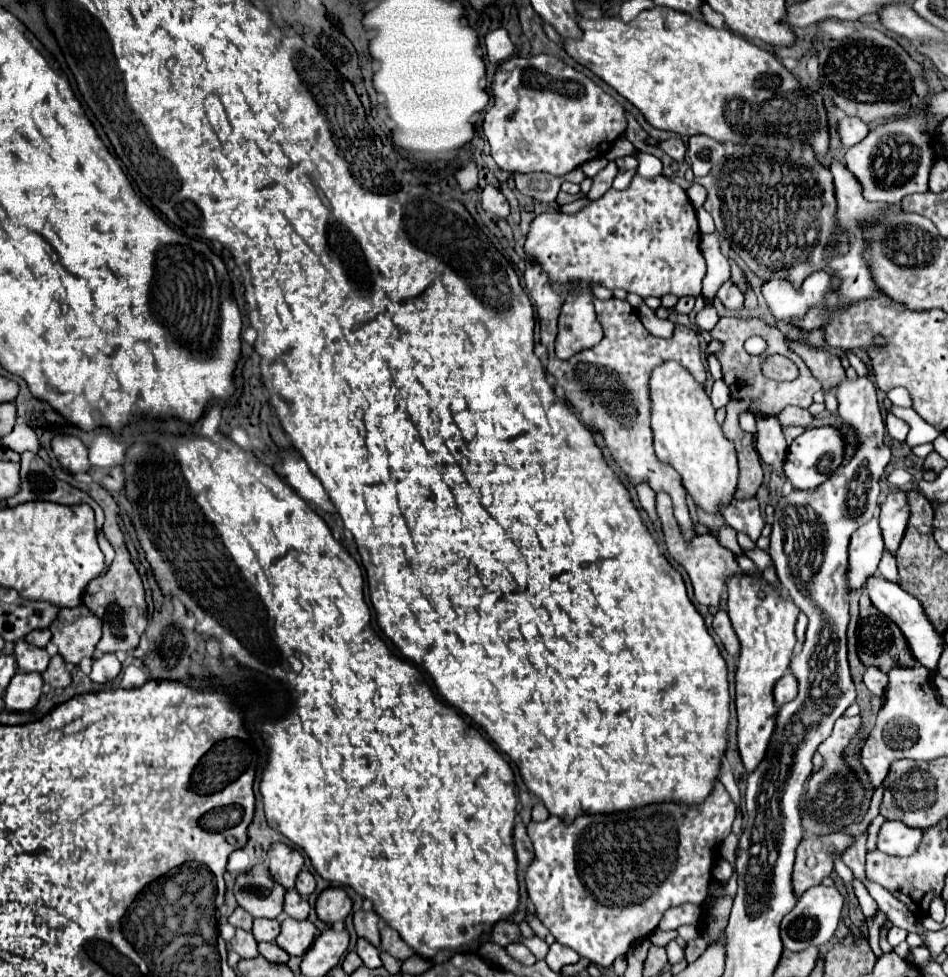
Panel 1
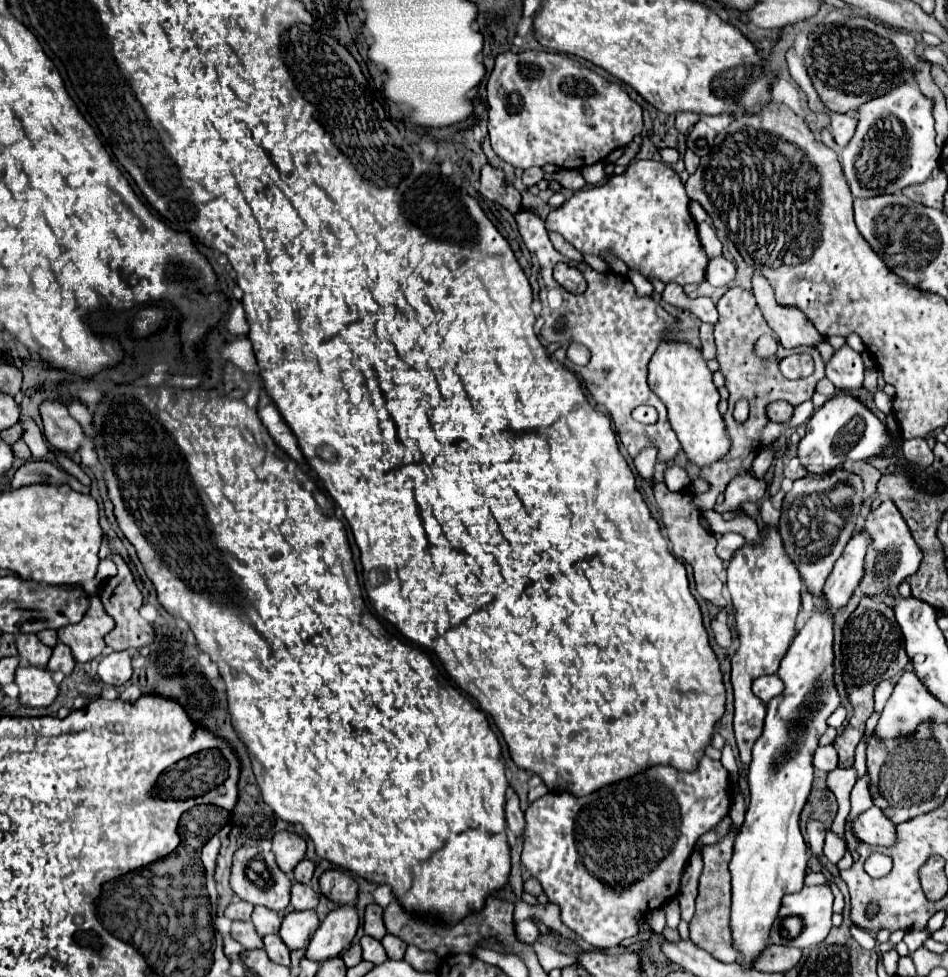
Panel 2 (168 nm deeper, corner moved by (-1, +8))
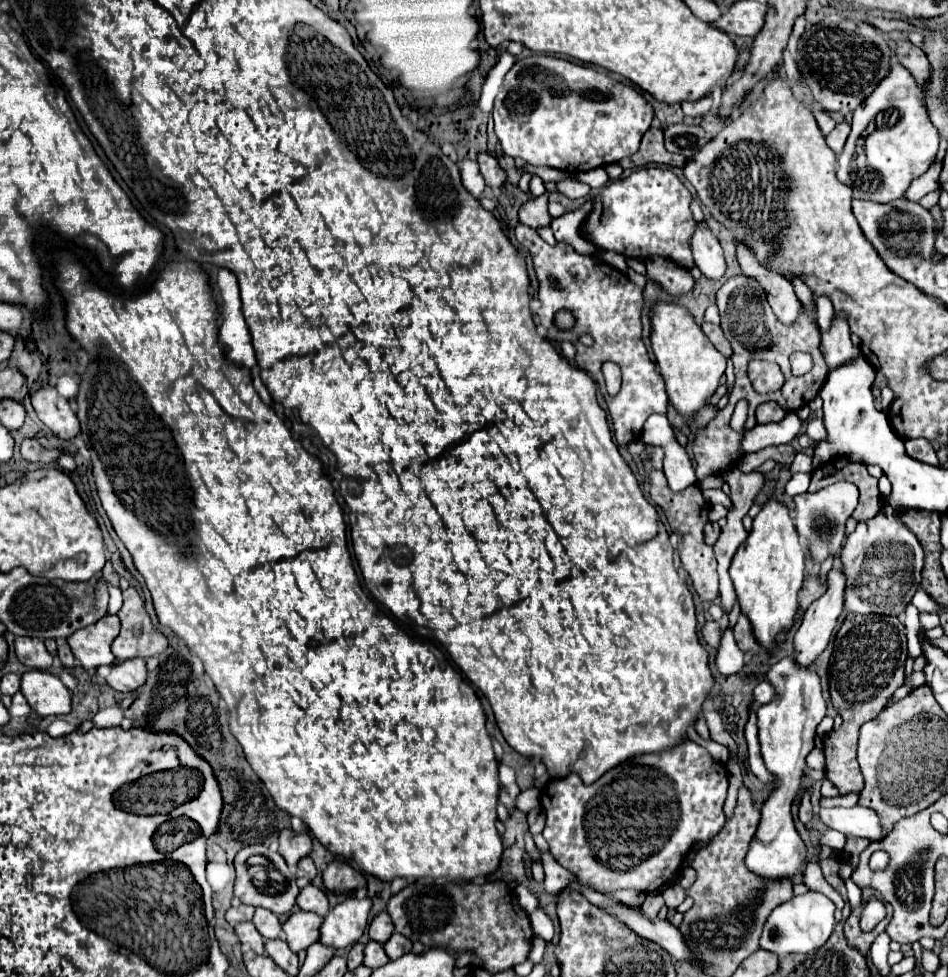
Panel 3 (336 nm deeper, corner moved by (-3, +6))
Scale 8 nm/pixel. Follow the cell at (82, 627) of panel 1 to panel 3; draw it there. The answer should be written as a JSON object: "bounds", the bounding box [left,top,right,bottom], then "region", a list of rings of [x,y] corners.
{"bounds":[68,615,120,669],"region":[[[108,615],[100,619],[96,625],[82,627],[68,637],[74,657],[80,661],[84,669],[98,669],[100,665],[112,665],[114,655],[110,651],[112,641],[120,633],[120,619],[116,615]]]}

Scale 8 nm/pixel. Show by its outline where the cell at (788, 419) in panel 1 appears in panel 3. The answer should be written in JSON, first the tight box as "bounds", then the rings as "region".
{"bounds":[756,401,786,423],"region":[[[766,401],[756,409],[756,423],[772,423],[772,421],[782,421],[786,415],[786,411],[782,411],[782,407],[778,407],[778,403],[774,401]]]}

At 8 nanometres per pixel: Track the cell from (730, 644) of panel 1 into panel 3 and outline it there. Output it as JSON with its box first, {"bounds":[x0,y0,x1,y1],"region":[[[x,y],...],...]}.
{"bounds":[702,621,720,647],"region":[[[706,621],[704,627],[702,627],[702,637],[704,641],[710,645],[710,647],[718,647],[720,645],[720,625],[716,621]]]}

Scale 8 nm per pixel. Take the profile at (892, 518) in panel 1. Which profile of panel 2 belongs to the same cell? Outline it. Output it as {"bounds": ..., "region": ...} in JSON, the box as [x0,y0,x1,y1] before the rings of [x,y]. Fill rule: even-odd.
{"bounds":[860,501,922,597],"region":[[[884,501],[878,509],[870,511],[866,517],[864,527],[868,529],[868,533],[872,535],[872,549],[868,549],[868,557],[866,557],[866,575],[860,583],[860,589],[868,595],[880,593],[880,591],[888,591],[890,597],[894,595],[894,591],[898,591],[900,581],[904,581],[908,575],[916,573],[920,561],[922,561],[922,551],[920,547],[914,543],[906,521],[902,519],[902,513],[898,511],[898,507],[892,501]],[[892,579],[896,579],[896,587],[892,589]]]}

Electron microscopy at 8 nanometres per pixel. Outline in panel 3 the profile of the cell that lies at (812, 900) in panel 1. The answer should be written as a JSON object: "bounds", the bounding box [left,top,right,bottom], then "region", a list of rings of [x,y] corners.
{"bounds":[760,891,834,957],"region":[[[816,891],[792,897],[770,913],[764,925],[764,933],[760,937],[760,947],[778,957],[786,957],[792,953],[810,953],[822,947],[834,929],[834,909],[834,903],[826,895]]]}

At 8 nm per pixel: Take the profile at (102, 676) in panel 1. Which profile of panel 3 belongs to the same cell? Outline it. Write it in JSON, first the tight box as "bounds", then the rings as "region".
{"bounds":[106,659,146,693],"region":[[[130,659],[122,661],[120,665],[112,667],[110,675],[106,677],[108,685],[120,693],[136,691],[146,683],[146,661],[144,659]]]}

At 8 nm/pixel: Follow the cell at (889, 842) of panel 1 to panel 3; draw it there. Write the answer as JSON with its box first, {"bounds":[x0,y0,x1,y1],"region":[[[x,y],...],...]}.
{"bounds":[820,807,882,841],"region":[[[834,807],[834,809],[820,809],[820,821],[836,829],[844,835],[854,835],[854,837],[866,837],[872,841],[880,841],[882,831],[880,831],[880,819],[874,811],[868,807]]]}

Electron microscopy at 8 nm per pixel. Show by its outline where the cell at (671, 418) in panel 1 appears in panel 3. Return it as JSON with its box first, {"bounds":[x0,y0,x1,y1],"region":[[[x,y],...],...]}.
{"bounds":[650,301,726,421],"region":[[[658,301],[650,311],[650,323],[650,343],[658,363],[658,371],[666,383],[668,399],[688,421],[688,417],[704,407],[706,399],[716,391],[718,381],[726,371],[726,357],[702,333],[690,311],[678,303]]]}

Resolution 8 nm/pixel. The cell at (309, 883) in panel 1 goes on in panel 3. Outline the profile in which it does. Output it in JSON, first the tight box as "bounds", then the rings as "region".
{"bounds":[296,857,316,879],"region":[[[304,857],[300,863],[298,863],[298,871],[296,871],[296,875],[298,877],[306,877],[306,879],[314,879],[314,875],[316,875],[316,867],[314,867],[314,863],[312,863],[312,859],[310,857]]]}

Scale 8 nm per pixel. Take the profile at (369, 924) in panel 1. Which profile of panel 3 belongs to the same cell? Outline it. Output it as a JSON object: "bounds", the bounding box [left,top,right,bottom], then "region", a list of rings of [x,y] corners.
{"bounds":[370,911,394,943],"region":[[[384,911],[380,913],[372,923],[370,923],[370,939],[378,941],[378,943],[386,943],[390,939],[390,935],[394,933],[394,925],[390,915]]]}

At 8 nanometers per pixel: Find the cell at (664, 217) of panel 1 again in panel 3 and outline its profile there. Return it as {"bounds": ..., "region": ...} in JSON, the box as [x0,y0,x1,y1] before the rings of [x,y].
{"bounds":[584,167,694,269],"region":[[[644,167],[624,179],[616,179],[592,199],[592,211],[584,219],[584,237],[594,245],[616,251],[626,257],[662,255],[690,269],[694,259],[690,255],[690,231],[694,231],[694,217],[690,211],[692,195],[684,183],[664,167]]]}

